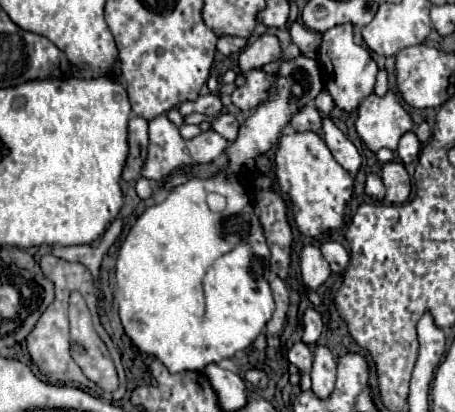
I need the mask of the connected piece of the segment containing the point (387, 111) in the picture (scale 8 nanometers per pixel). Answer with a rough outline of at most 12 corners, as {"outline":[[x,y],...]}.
{"outline":[[370,93],[354,127],[370,151],[396,151],[414,127],[398,95]]}

